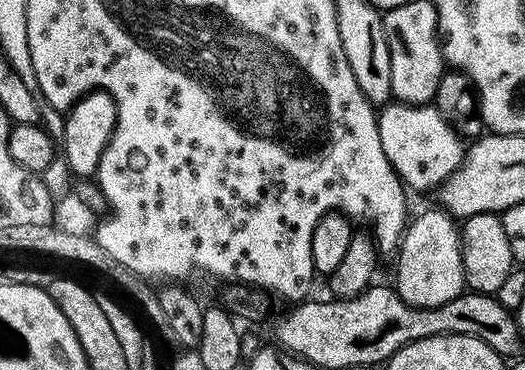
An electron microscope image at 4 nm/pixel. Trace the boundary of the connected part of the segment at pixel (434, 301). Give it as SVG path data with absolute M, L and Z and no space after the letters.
M434 208L410 219L403 231L397 259L399 267L395 270L393 289L410 306L437 308L449 304L456 296L464 293L465 272L463 271L463 240L456 219L446 210Z

